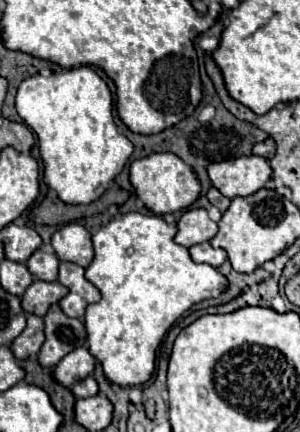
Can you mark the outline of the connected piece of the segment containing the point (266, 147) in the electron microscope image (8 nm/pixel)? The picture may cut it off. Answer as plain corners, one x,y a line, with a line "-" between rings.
269,138
264,142
256,143
252,149
252,154
264,157
266,159
271,159
276,154
276,146
274,147
275,148
274,153
272,153
273,144
270,142
274,142
274,141
271,138

